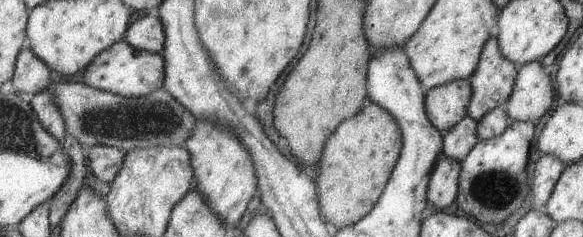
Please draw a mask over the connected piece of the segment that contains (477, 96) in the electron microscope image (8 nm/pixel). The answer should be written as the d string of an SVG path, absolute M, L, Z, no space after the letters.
M489 37L483 43L475 71L466 80L471 87L466 116L477 122L507 101L515 82L516 69L514 63L499 53L497 39Z

